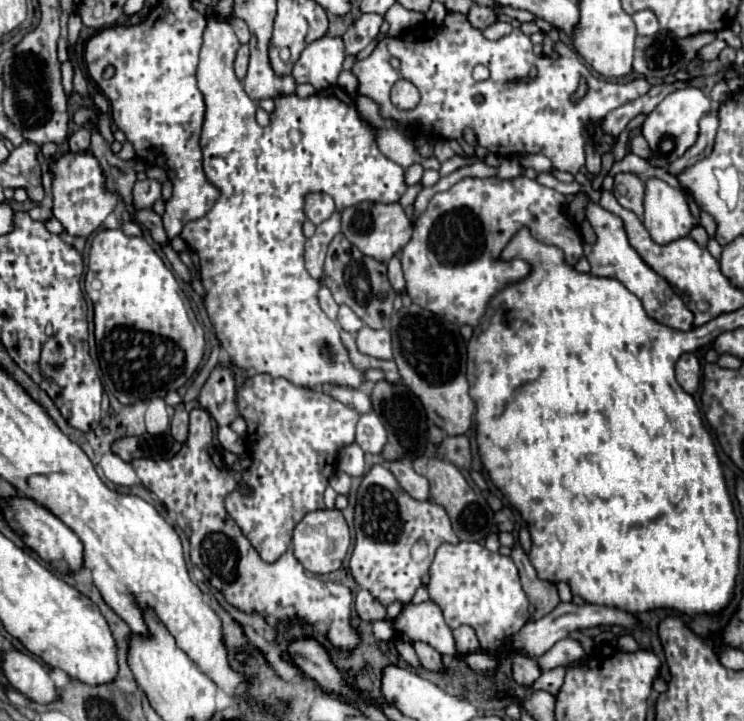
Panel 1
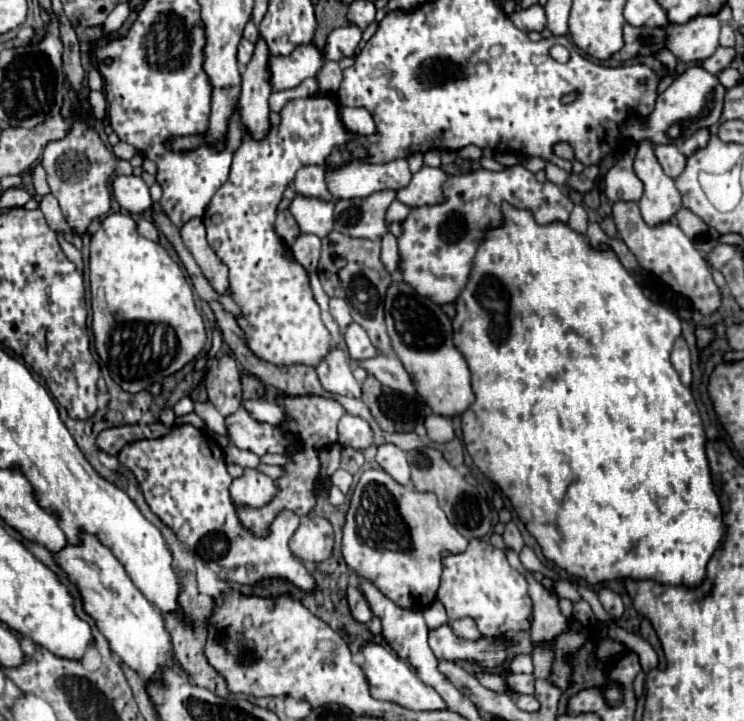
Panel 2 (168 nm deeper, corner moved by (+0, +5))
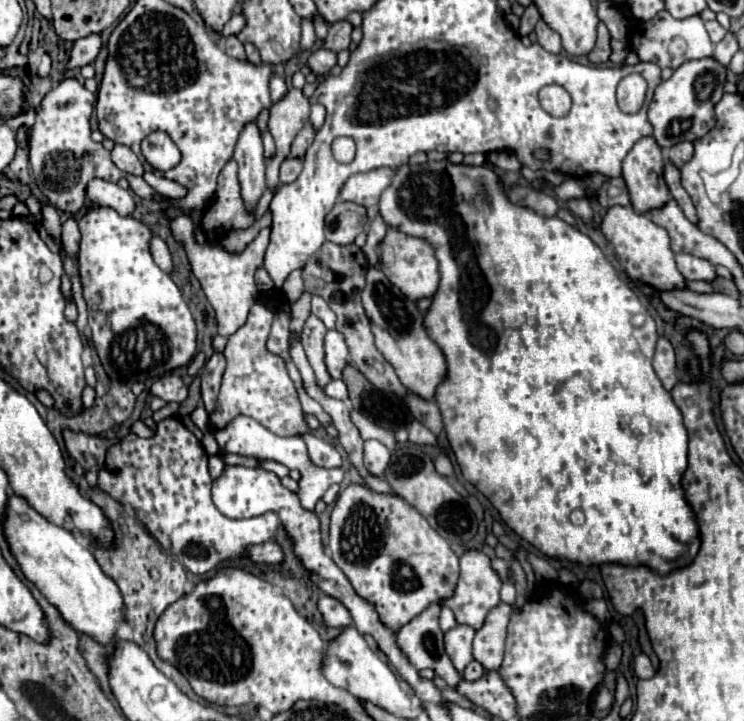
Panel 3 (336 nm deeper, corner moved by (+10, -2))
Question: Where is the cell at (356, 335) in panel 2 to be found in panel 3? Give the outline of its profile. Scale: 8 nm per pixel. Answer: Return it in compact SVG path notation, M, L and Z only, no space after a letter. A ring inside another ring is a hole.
M328 330L324 336L324 362L328 374L338 380L342 376L344 364L348 364L348 348L344 344L344 336L336 330Z

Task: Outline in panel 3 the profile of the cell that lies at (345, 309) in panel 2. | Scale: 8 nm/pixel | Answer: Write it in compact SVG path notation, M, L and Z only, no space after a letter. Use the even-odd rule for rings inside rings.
M312 296L312 314L318 316L318 318L324 322L324 326L326 326L328 330L334 328L334 324L336 324L336 314L332 312L332 308L326 304L324 298Z

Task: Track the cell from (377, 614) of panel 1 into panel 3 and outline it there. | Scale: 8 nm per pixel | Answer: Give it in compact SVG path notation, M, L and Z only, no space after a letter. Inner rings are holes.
M320 596L320 600L318 600L318 610L320 610L326 626L346 628L346 626L352 624L350 612L348 612L338 600L334 600L334 598L330 598L330 596Z

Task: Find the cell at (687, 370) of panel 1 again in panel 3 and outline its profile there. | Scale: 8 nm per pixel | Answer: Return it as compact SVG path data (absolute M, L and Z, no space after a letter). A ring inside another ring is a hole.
M666 338L658 340L656 346L656 356L654 356L654 370L658 374L658 378L662 380L666 390L672 390L672 386L676 384L676 358L674 358L674 348Z

